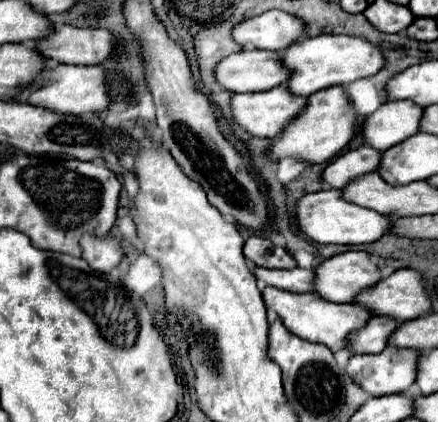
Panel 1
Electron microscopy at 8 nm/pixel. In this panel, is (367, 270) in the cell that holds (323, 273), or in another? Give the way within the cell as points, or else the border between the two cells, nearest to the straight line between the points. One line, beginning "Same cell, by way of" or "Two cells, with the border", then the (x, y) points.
Same cell, by way of (358, 257)

